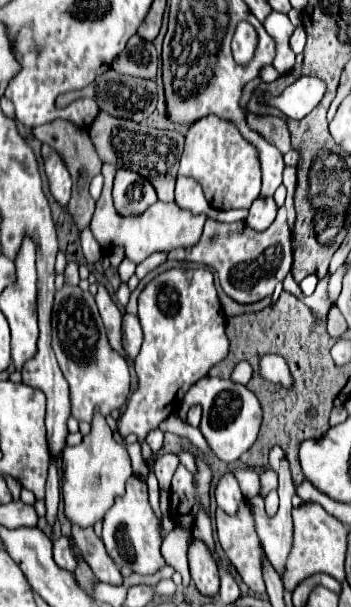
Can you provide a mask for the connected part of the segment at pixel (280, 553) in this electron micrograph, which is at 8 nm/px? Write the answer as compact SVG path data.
M283 460L279 468L279 500L281 500L279 512L273 518L269 518L264 510L262 497L249 499L250 509L255 518L255 530L259 534L259 540L263 544L269 562L273 564L279 576L283 576L287 556L293 548L293 518L291 518L293 494L295 486L291 480L291 472L287 460Z

